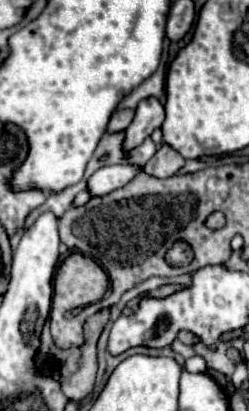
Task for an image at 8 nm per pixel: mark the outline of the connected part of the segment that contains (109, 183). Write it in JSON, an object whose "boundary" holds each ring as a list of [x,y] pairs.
{"boundary":[[[132,164],[104,166],[88,178],[88,192],[90,192],[90,196],[110,194],[112,190],[126,186],[136,174],[138,174],[138,168],[132,166]]]}

